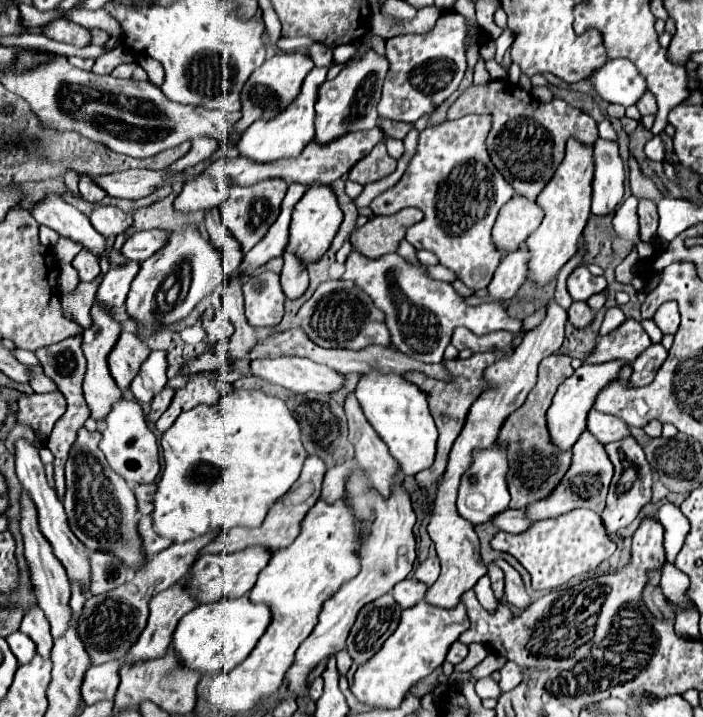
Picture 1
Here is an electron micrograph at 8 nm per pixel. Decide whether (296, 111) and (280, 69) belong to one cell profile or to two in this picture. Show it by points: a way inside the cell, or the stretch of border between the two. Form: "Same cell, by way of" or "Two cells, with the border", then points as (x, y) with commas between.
Two cells, with the border (239, 135), (258, 119), (271, 119), (278, 115), (279, 112), (284, 111), (294, 101), (295, 96), (298, 95), (302, 88), (306, 75), (315, 66)

